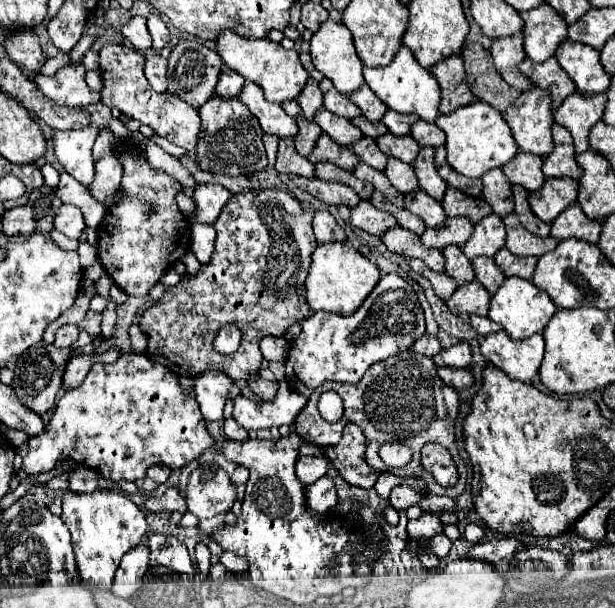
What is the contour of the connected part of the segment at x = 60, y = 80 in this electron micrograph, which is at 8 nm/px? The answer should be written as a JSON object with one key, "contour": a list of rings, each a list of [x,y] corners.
{"contour":[[[85,35],[79,45],[73,49],[73,53],[69,55],[71,63],[61,67],[55,75],[51,77],[43,77],[37,75],[35,83],[37,87],[55,103],[59,105],[67,105],[67,107],[75,107],[75,109],[85,109],[91,103],[99,103],[99,93],[89,91],[83,75],[85,75],[85,67],[81,65],[81,59],[85,55],[85,51],[93,45],[95,37]]]}

